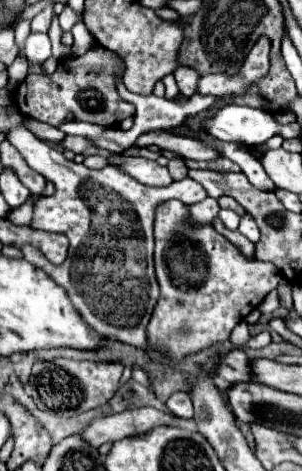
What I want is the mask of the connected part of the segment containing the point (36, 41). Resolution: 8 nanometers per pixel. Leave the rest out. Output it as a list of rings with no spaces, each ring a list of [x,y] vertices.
[[[30,33],[26,41],[26,59],[32,63],[30,73],[40,73],[40,63],[52,55],[50,37],[44,33]]]

